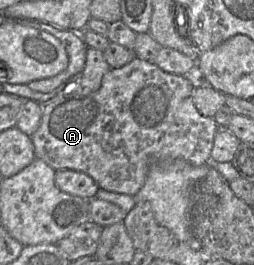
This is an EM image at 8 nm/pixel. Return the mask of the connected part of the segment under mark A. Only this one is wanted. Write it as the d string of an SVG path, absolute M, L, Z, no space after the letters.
M134 57L128 64L109 69L97 91L78 87L42 104L42 116L31 140L35 156L55 170L69 169L91 176L99 188L135 196L143 187L152 164L184 160L199 166L212 163L211 151L219 129L213 117L202 115L192 99L193 85L183 76L161 70L154 63Z

